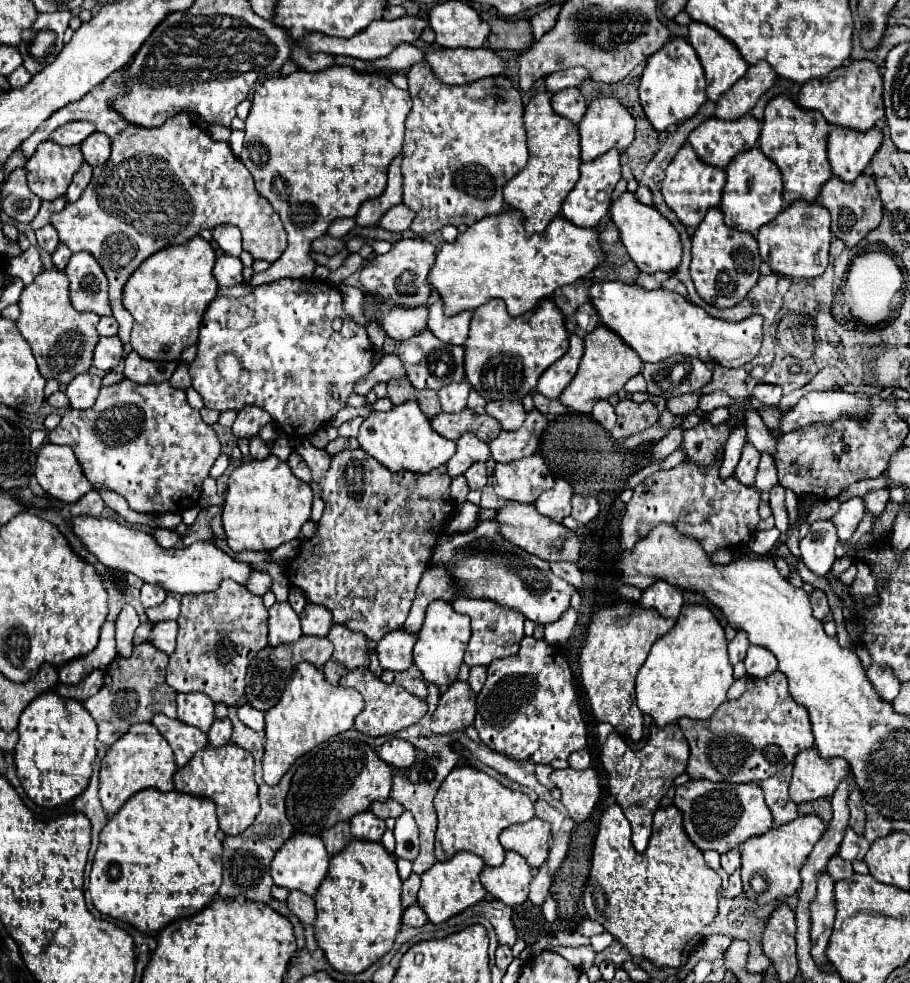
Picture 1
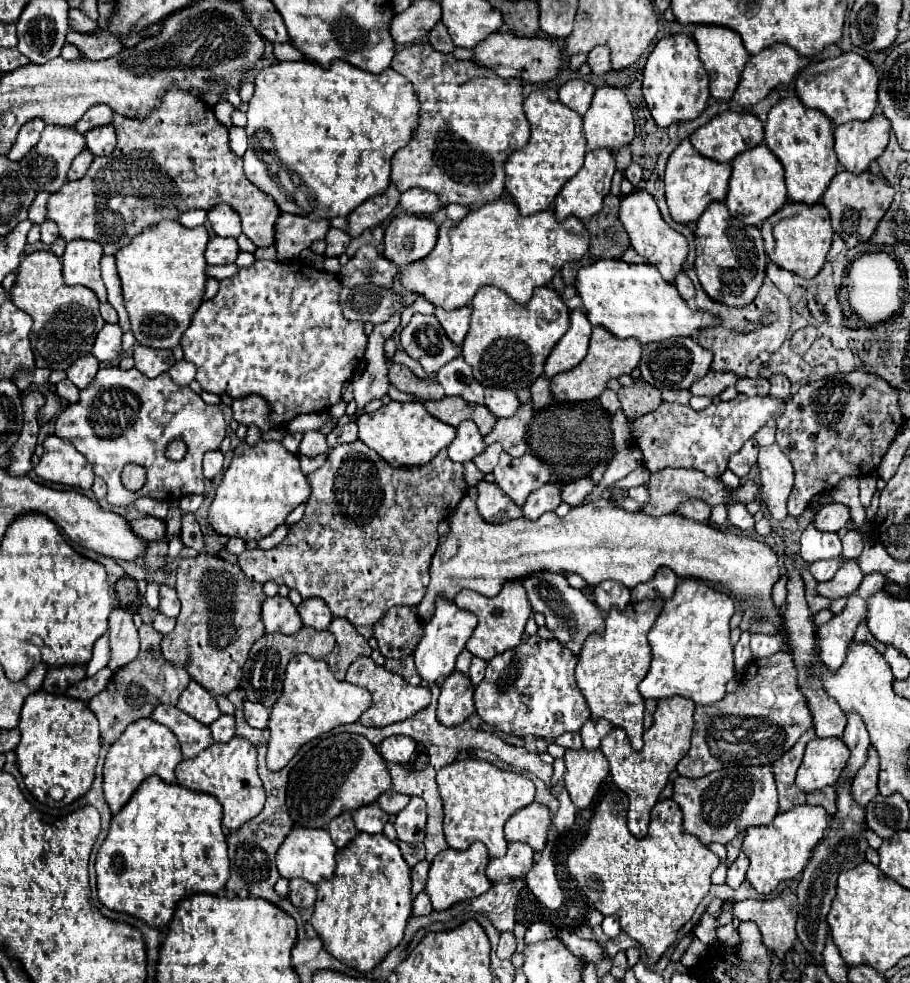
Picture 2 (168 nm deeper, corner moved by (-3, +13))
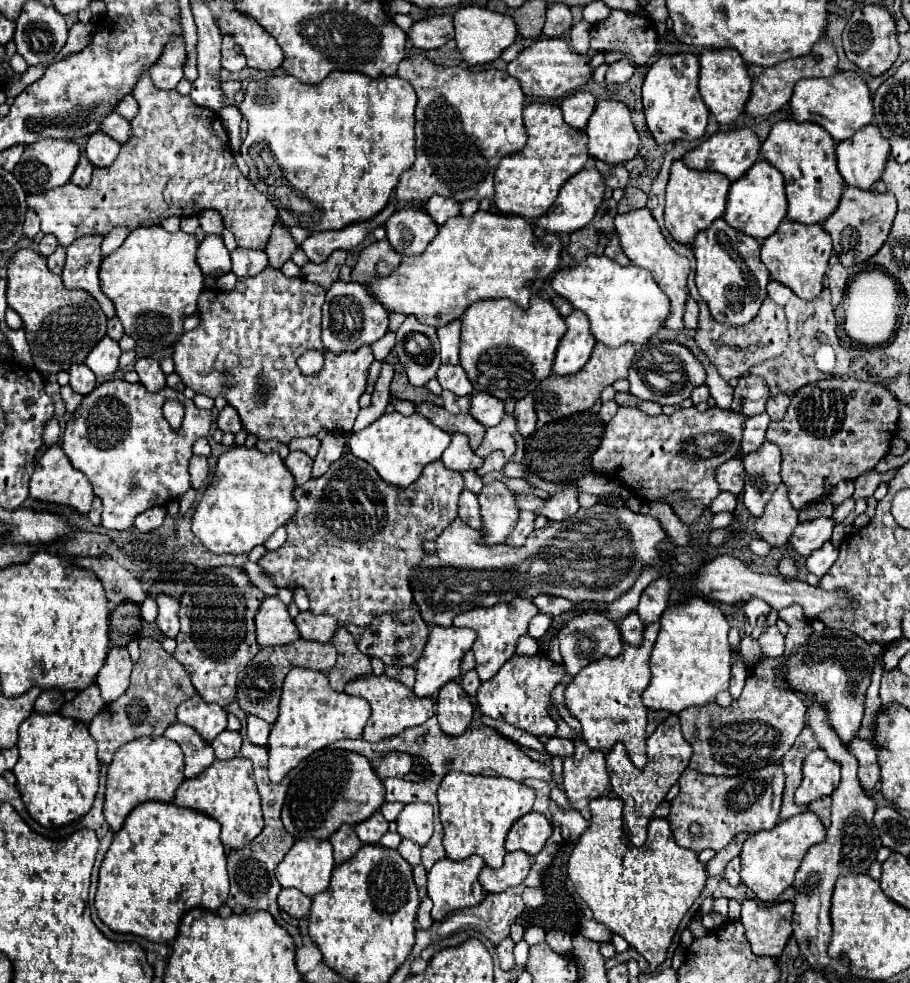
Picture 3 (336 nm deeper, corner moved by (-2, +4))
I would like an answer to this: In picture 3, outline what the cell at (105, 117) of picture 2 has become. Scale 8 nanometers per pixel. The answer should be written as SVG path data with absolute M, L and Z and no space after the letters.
M110 113L102 119L102 125L100 125L100 131L110 135L112 139L124 143L124 139L128 139L130 135L130 127L128 127L128 121L116 113Z

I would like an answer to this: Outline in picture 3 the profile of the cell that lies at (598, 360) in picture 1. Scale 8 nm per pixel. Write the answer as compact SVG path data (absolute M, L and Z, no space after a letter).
M596 343L592 357L588 359L584 371L576 373L576 375L568 375L568 377L558 377L558 375L550 375L536 391L534 391L534 399L536 399L536 413L538 413L538 427L542 427L544 423L562 419L566 415L572 413L580 413L580 411L588 411L592 409L592 405L600 399L602 389L606 389L608 385L612 385L618 379L628 379L628 369L632 363L636 349L632 343L624 343L616 349L604 347L602 343Z

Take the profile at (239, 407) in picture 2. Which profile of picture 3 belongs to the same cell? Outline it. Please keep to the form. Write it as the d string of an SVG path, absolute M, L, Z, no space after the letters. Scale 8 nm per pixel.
M226 405L220 415L218 415L218 429L222 429L224 433L230 431L230 433L238 433L242 431L242 421L236 413L236 409L232 405Z

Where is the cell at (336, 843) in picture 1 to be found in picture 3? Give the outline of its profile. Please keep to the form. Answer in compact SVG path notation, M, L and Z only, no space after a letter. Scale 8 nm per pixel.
M342 825L342 827L330 837L330 843L334 845L334 861L336 861L336 865L348 861L348 859L362 847L362 841L360 841L358 835L354 833L352 825Z

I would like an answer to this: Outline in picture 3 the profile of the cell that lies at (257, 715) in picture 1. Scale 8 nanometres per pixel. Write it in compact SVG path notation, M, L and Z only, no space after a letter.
M248 715L246 723L248 723L248 729L246 729L248 739L252 743L256 743L256 745L266 745L268 743L268 733L270 733L270 727L272 725L266 723L264 719L256 717L256 715Z

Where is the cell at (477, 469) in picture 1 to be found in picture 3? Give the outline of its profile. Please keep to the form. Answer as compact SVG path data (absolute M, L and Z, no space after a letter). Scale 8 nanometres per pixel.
M494 451L492 455L488 455L486 459L484 459L484 465L476 471L480 477L484 477L484 475L488 475L488 473L492 473L492 471L502 471L502 467L504 467L504 457L500 455L500 451Z

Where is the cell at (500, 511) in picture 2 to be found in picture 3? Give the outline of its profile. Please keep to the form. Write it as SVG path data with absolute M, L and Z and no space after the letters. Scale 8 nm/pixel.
M468 489L462 491L460 495L460 507L458 507L460 519L468 523L472 529L482 529L482 517L480 517L480 503L476 493L470 493Z

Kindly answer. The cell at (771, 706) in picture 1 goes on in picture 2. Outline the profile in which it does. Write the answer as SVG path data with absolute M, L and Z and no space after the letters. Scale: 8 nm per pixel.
M777 652L769 658L757 658L749 664L747 672L739 678L739 686L733 694L725 694L721 702L713 706L695 706L695 728L693 740L687 756L677 764L677 772L685 778L701 778L709 772L727 768L727 766L759 766L773 764L781 754L785 754L797 738L813 726L813 718L805 704L805 696L797 688L797 672L793 666L791 654Z

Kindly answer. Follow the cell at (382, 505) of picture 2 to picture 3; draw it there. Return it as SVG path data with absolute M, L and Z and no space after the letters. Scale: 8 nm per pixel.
M346 455L342 457L340 461L332 463L332 467L322 475L322 477L316 477L316 479L310 479L308 483L300 485L294 489L294 497L298 501L298 511L296 515L286 523L286 529L288 529L288 539L286 543L276 549L276 551L266 551L264 557L260 557L258 565L266 571L266 575L272 577L272 581L276 583L276 587L286 587L290 591L294 589L304 589L306 595L308 595L308 601L310 601L310 611L314 615L330 615L338 621L338 625L358 625L358 627L366 627L376 615L382 615L382 613L396 613L396 611L404 611L404 609L410 609L414 605L414 597L412 597L412 587L410 587L410 577L412 577L412 571L420 565L420 561L424 559L426 551L424 551L424 543L426 541L436 541L438 535L450 525L452 519L458 517L458 499L460 499L460 493L464 489L464 481L462 481L462 475L458 471L450 471L444 467L442 461L432 461L428 467L424 467L424 473L420 475L418 481L414 481L408 489L404 487L394 487L394 485L388 485L386 481L380 479L380 475L376 475L376 469L370 467L366 461L362 459L352 459L352 455Z

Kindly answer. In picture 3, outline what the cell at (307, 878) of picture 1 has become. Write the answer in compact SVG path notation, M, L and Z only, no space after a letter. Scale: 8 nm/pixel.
M300 839L292 845L286 857L276 867L276 879L282 887L296 887L304 895L314 897L330 885L330 873L334 869L332 859L332 843L326 839Z

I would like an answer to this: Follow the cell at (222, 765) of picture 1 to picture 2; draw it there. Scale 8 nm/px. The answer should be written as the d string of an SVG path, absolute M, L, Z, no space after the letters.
M231 738L225 744L213 744L205 748L199 756L183 760L177 768L177 782L183 788L213 794L219 804L223 806L223 826L231 832L239 830L245 822L253 820L265 804L265 790L261 784L261 778L257 774L257 750L255 746L245 738Z

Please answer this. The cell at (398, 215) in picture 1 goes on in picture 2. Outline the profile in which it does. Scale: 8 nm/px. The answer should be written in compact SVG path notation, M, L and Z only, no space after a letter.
M413 188L409 192L403 192L401 194L401 206L405 212L425 214L425 216L431 216L443 208L441 200L437 200L437 194L421 190L421 188Z

